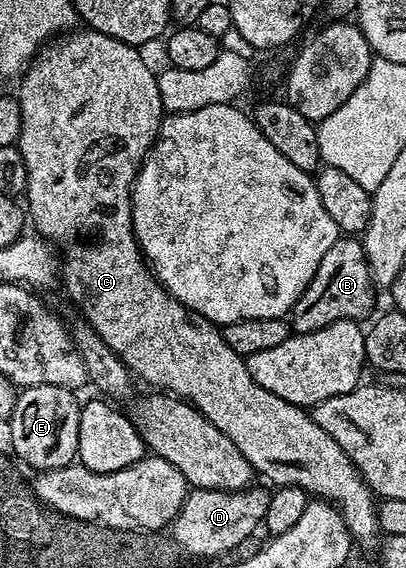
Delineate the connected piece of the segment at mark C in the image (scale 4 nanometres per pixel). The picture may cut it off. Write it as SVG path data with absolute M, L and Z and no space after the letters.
M85 27L84 32L80 31L69 31L41 48L30 67L23 73L22 79L19 81L19 83L21 82L20 92L18 91L18 99L22 106L22 134L18 141L18 147L26 162L26 174L28 175L26 212L31 223L32 220L36 223L35 231L56 246L72 244L79 236L96 235L100 239L100 245L97 248L70 249L68 261L65 264L63 261L62 284L64 280L64 288L68 291L69 298L80 307L79 315L88 321L91 328L98 330L98 338L102 338L102 342L106 342L106 346L110 346L110 350L114 354L118 354L118 358L127 366L133 377L140 379L141 376L146 383L153 384L156 387L153 389L167 390L173 397L197 408L210 423L218 426L218 430L222 430L222 434L226 434L226 438L230 438L230 442L234 442L234 446L238 446L238 450L242 450L242 458L246 458L246 462L250 462L253 473L257 477L265 476L269 480L267 483L272 486L301 488L313 497L331 504L343 516L344 525L347 526L353 541L374 539L376 532L381 531L378 500L372 489L360 476L359 470L352 464L346 450L342 450L342 446L338 446L338 442L334 442L334 438L330 438L330 434L326 434L326 430L322 430L322 426L318 426L318 422L314 422L311 415L301 405L291 404L286 398L278 398L278 394L270 394L270 390L262 390L262 386L258 386L258 382L254 382L254 378L250 378L247 359L234 354L234 350L230 350L230 346L226 346L223 331L206 318L189 312L184 304L179 304L167 292L163 284L156 279L155 271L150 267L149 261L144 259L144 253L141 252L140 243L136 240L136 235L132 229L132 183L136 181L136 175L140 173L144 159L148 157L152 145L156 143L160 135L160 122L166 115L162 106L160 91L156 85L157 73L152 72L151 66L140 57L141 49L137 45L118 42L118 38L110 38L110 34L102 34L89 27Z

